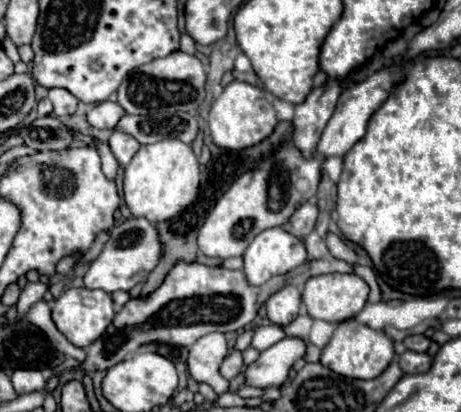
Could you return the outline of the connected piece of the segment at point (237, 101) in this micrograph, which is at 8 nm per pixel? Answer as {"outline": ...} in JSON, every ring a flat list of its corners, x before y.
{"outline":[[233,80,223,90,223,94,213,100,207,122,209,122,211,138,213,138,213,142,219,148,225,148,225,150,243,150,243,148,255,146,261,140,265,140,275,130,277,116,275,116,273,106,265,98,263,90,259,90,257,86,251,86,247,82]]}

